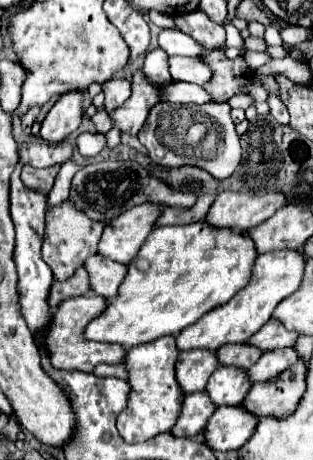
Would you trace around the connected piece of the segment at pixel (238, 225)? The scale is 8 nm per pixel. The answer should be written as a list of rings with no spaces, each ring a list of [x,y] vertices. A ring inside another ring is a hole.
[[[220,192],[202,222],[212,228],[246,230],[268,220],[280,206],[284,206],[284,196],[274,192],[266,196]]]

